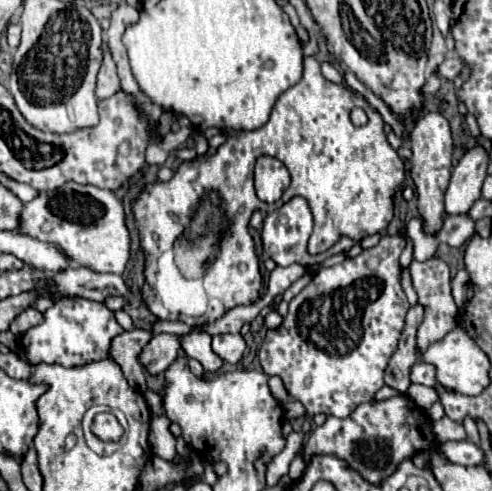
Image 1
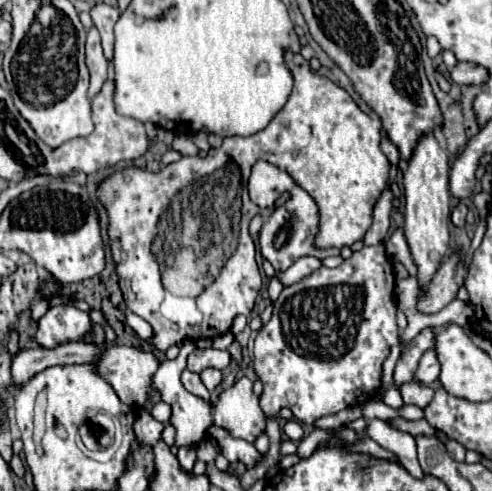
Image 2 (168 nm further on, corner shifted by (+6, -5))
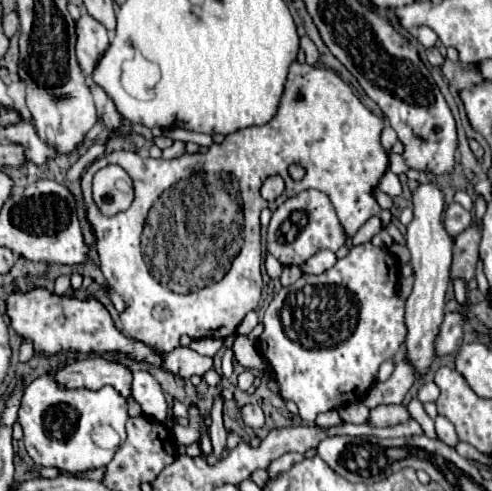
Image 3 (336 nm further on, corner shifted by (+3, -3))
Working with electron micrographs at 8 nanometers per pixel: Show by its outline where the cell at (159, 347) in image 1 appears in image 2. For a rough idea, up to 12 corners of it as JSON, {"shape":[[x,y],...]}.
{"shape":[[112,345],[96,371],[122,403],[144,407],[158,359]]}

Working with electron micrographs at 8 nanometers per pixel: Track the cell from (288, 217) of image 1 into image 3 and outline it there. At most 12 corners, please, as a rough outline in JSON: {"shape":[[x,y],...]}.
{"shape":[[307,189],[273,213],[267,251],[303,265],[347,235],[323,191]]}

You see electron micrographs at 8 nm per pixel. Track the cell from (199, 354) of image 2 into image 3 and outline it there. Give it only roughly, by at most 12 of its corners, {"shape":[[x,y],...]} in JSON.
{"shape":[[13,291],[7,317],[35,355],[125,353],[177,377],[213,367],[119,331],[93,297]]}

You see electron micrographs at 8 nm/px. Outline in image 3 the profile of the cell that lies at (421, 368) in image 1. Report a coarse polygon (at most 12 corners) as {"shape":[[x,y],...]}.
{"shape":[[447,311],[437,355],[453,353],[463,337],[463,313]]}

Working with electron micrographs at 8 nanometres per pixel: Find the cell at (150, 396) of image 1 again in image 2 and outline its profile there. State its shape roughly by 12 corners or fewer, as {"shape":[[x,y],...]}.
{"shape":[[163,401],[154,405],[150,413],[157,421],[167,423],[171,407]]}

